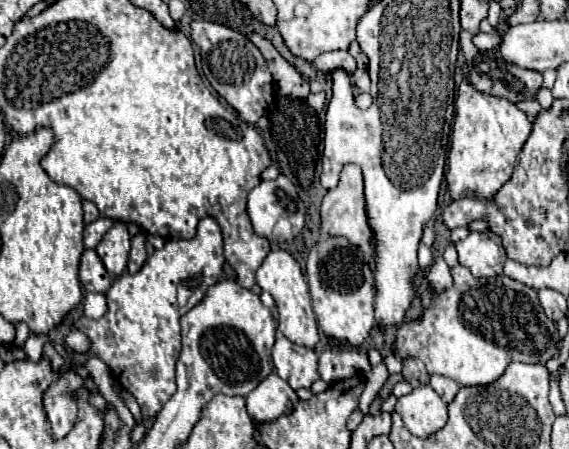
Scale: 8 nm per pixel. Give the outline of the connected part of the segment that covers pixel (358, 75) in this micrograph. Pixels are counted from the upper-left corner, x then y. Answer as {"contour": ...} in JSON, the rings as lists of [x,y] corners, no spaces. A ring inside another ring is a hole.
{"contour":[[[357,68],[353,73],[353,83],[362,92],[370,92],[370,78],[366,69]]]}

